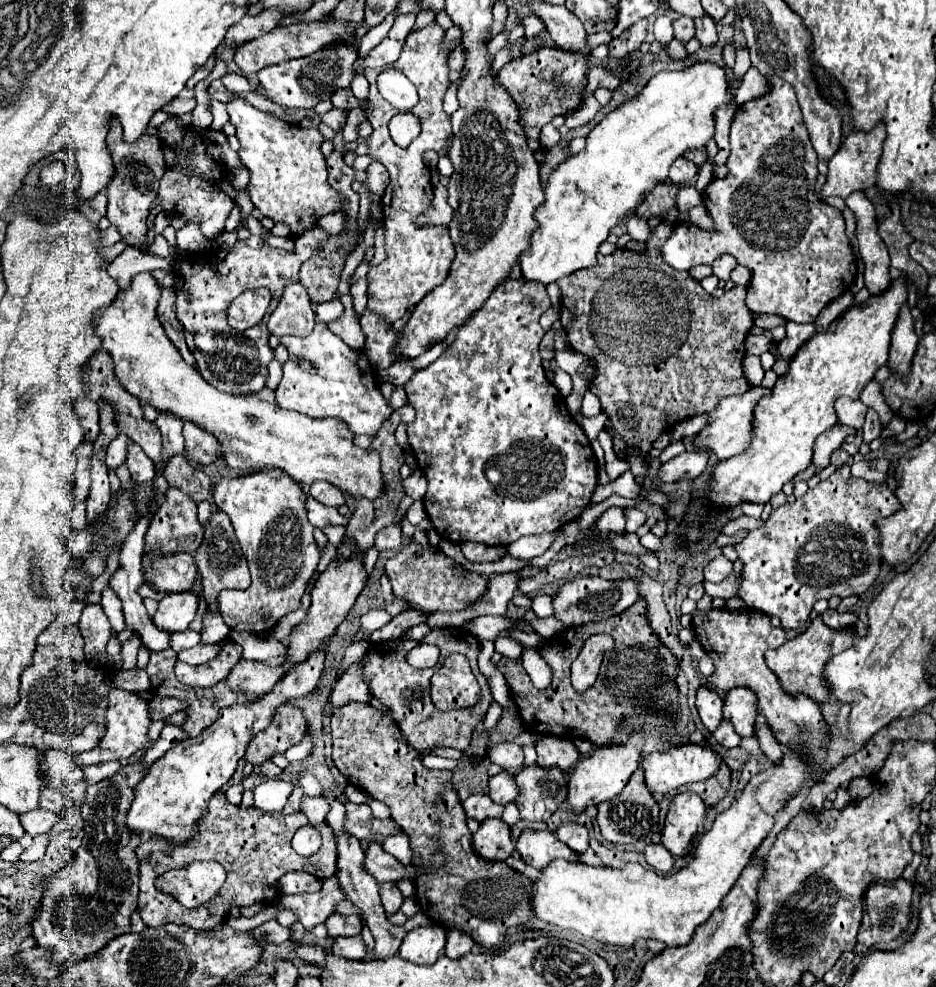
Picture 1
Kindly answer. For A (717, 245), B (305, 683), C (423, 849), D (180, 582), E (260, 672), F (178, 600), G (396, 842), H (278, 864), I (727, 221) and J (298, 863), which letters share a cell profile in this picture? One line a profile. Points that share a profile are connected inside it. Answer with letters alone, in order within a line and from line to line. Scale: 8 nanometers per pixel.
A I
B
C
D
E
F
G
H J

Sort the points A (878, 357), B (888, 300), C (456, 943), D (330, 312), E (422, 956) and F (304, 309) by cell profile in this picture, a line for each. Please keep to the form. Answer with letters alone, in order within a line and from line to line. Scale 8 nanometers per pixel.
A B
C
D
E
F

